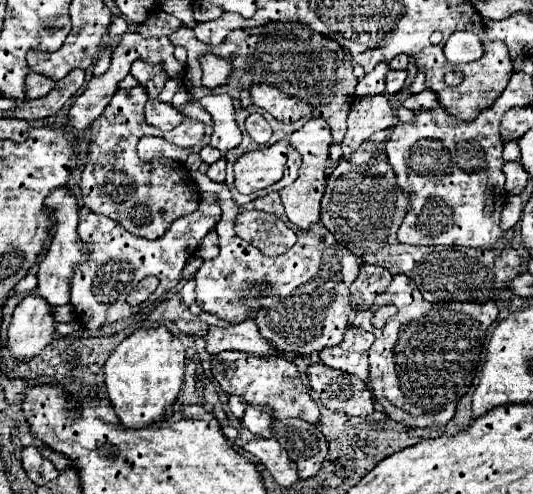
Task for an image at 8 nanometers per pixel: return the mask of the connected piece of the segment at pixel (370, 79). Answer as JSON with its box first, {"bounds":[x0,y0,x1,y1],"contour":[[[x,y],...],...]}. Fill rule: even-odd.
{"bounds":[356,60,388,98],"contour":[[[382,60],[370,74],[360,78],[356,86],[356,98],[368,96],[368,94],[382,94],[386,90],[386,74],[388,74],[388,62]]]}

